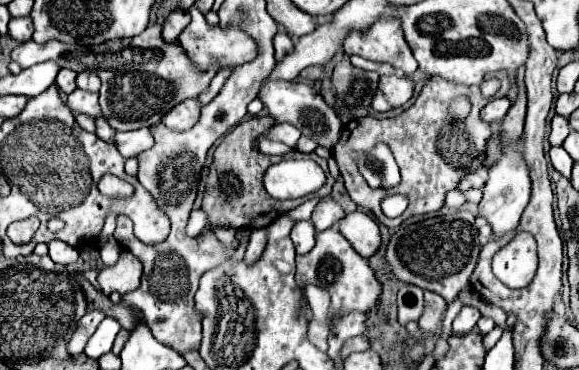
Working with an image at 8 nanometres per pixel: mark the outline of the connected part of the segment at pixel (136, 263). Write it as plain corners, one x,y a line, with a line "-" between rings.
121,251
121,257
115,265
103,265
103,269
97,275
97,281
105,295
111,295
113,291
123,295
139,287
141,273
143,273
141,261
135,259
135,255
131,255
129,251

